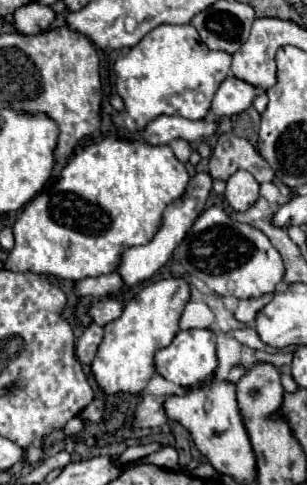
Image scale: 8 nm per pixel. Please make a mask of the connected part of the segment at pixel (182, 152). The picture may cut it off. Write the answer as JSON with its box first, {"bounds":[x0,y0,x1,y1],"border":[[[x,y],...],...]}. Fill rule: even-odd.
{"bounds":[170,139,192,163],"border":[[[176,139],[176,141],[170,143],[170,147],[172,147],[174,155],[176,155],[182,163],[188,161],[188,157],[190,157],[190,153],[192,153],[192,147],[190,147],[188,141],[184,141],[184,139]]]}

